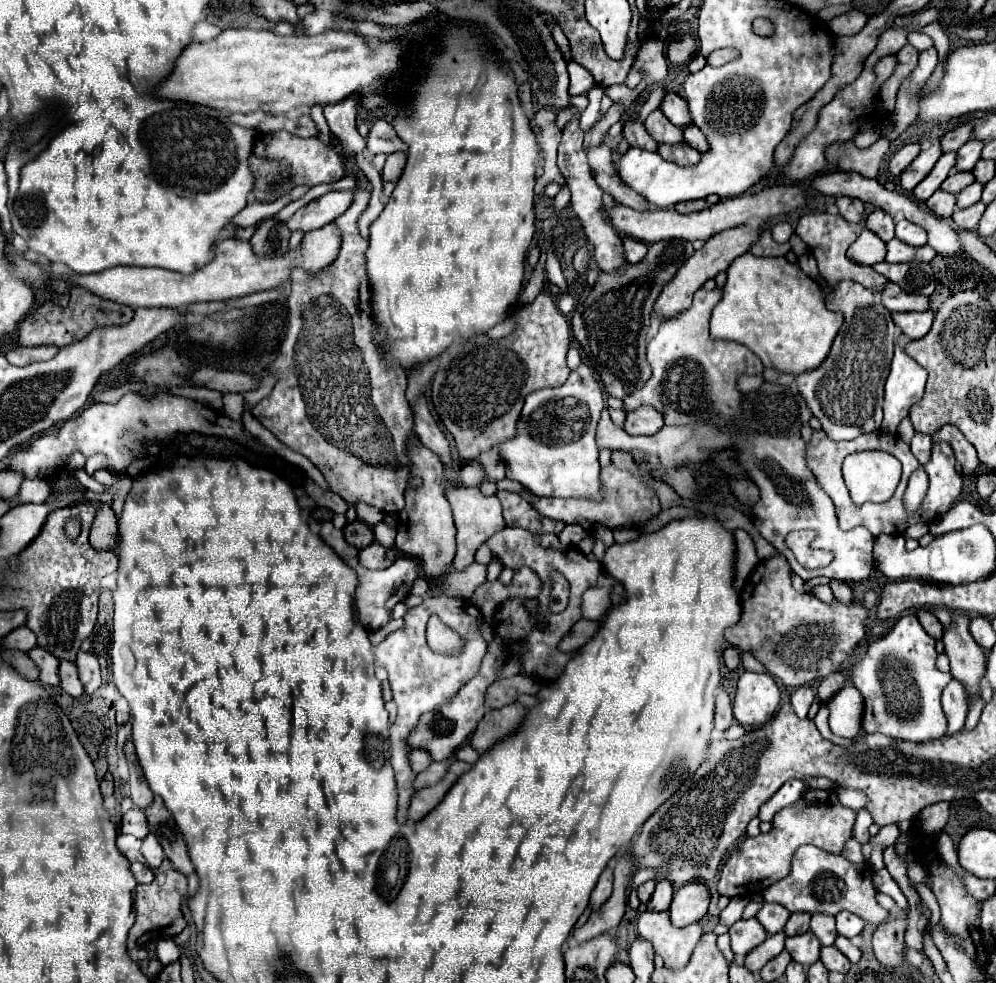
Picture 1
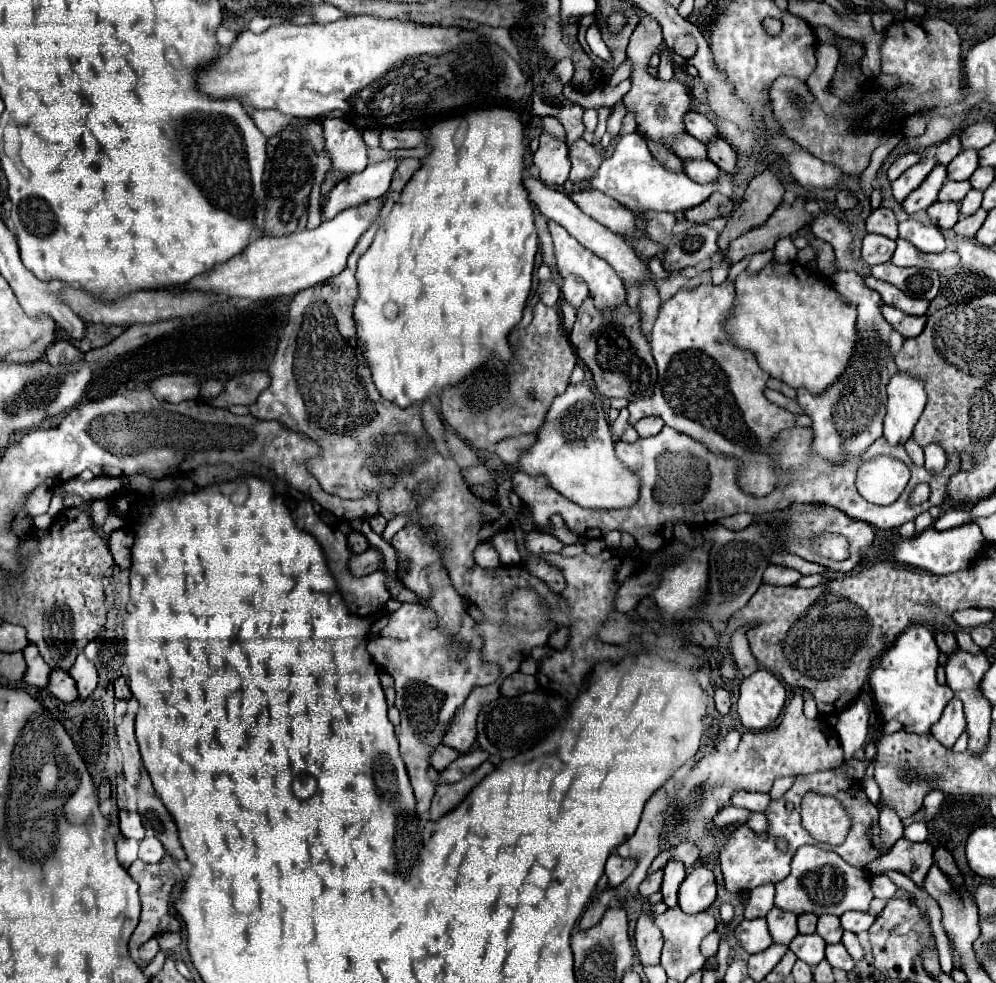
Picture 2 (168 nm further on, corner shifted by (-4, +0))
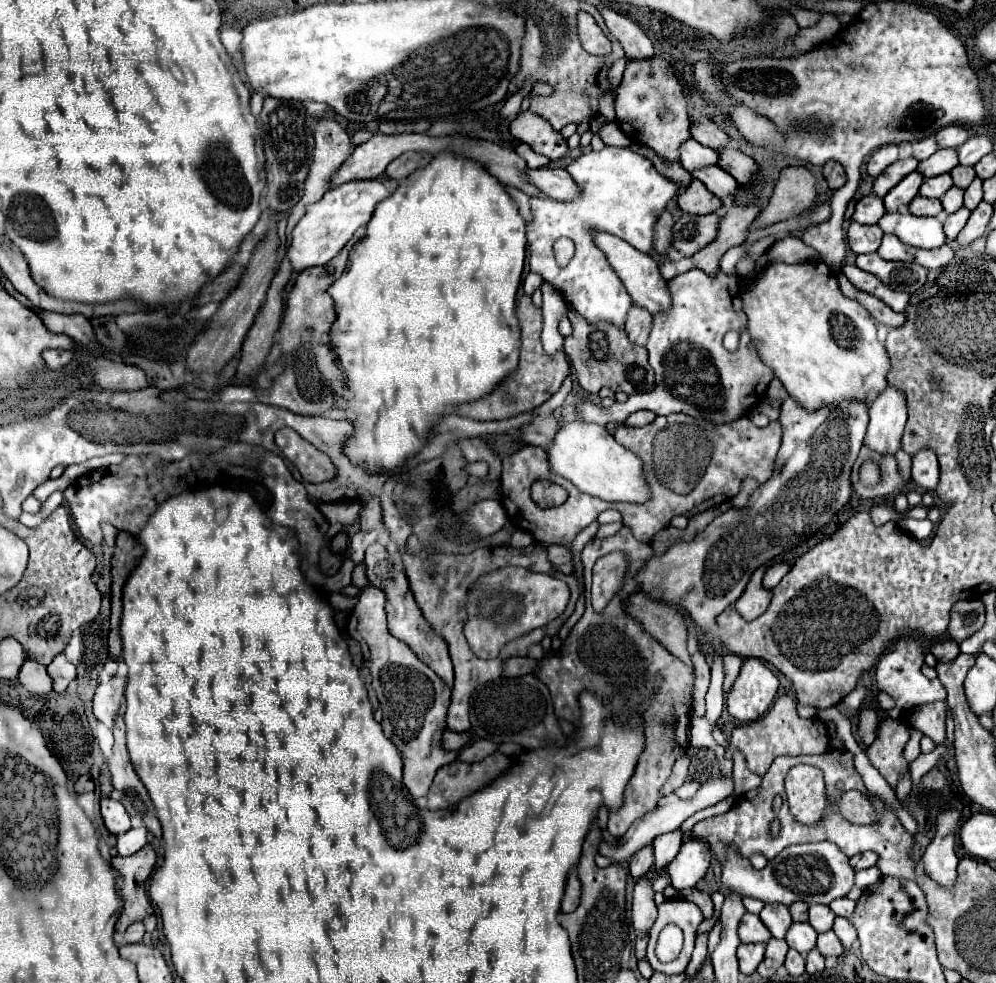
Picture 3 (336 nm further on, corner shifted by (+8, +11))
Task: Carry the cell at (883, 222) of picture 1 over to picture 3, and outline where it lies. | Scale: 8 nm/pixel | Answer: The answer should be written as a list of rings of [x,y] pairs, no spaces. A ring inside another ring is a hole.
[[[867,195],[861,201],[857,201],[853,221],[863,223],[863,225],[875,225],[883,215],[885,215],[883,201],[875,195]]]

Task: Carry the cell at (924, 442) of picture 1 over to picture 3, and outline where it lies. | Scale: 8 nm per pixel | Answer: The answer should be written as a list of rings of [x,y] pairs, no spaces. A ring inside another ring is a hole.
[[[921,449],[913,457],[911,479],[915,485],[923,487],[925,491],[935,491],[935,487],[939,483],[939,463],[931,449]]]

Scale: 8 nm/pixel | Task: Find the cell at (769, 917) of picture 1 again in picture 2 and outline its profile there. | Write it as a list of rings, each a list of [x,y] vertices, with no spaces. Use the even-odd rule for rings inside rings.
[[[773,908],[765,918],[769,924],[769,932],[773,936],[773,942],[787,946],[793,940],[793,936],[797,934],[797,916],[795,914]]]

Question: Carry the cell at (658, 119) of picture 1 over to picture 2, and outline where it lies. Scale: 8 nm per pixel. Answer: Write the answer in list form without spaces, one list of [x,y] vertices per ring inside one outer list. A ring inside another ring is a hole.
[[[679,134],[679,136],[673,140],[671,148],[675,150],[675,154],[677,154],[679,158],[695,158],[695,160],[707,158],[707,152],[703,152],[703,142],[695,140],[691,134],[683,134],[683,136]]]

